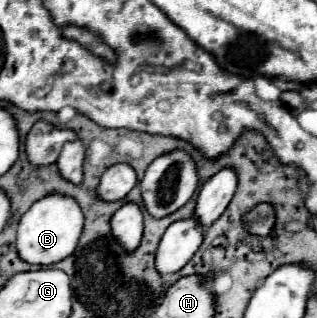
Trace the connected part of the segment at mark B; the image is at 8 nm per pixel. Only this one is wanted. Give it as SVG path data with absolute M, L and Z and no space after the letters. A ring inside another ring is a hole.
M57 192L47 194L41 200L37 200L19 220L17 252L21 260L29 264L37 264L37 266L57 264L67 256L71 256L73 250L77 248L79 236L83 232L83 224L85 224L85 216L75 198Z

